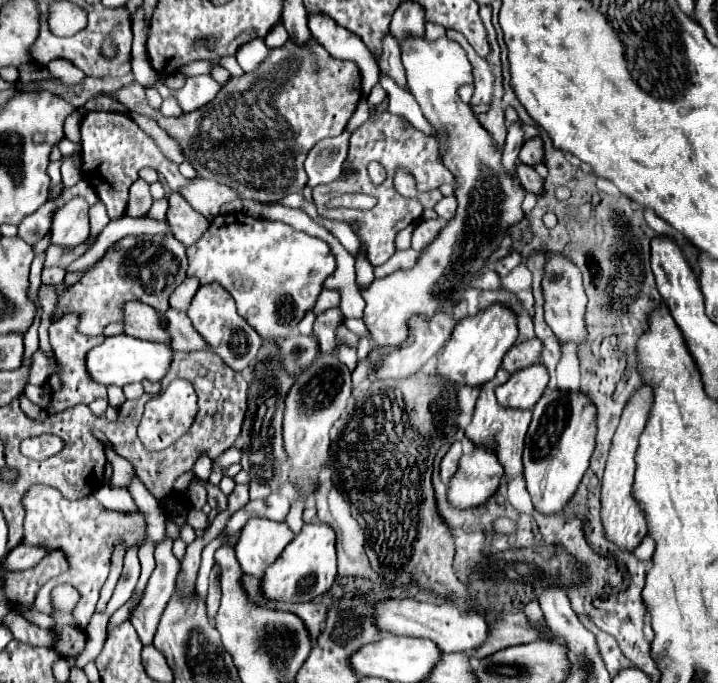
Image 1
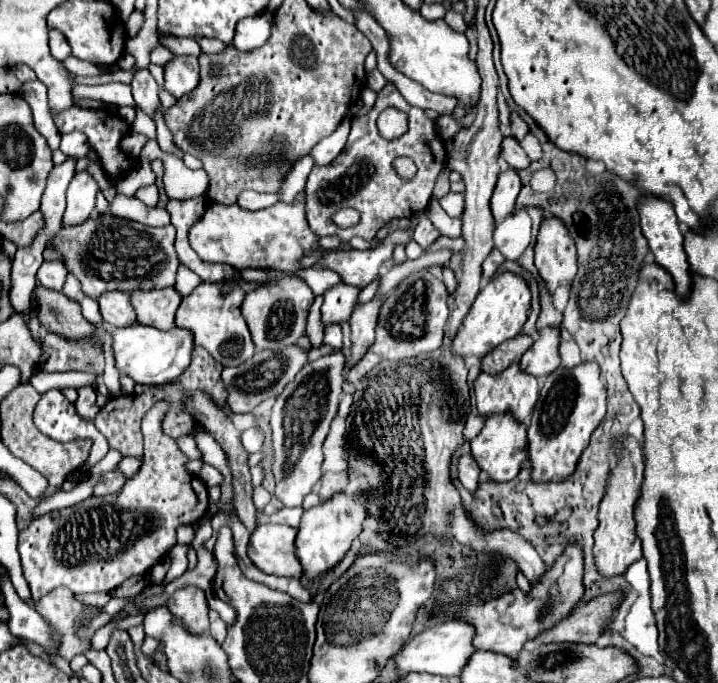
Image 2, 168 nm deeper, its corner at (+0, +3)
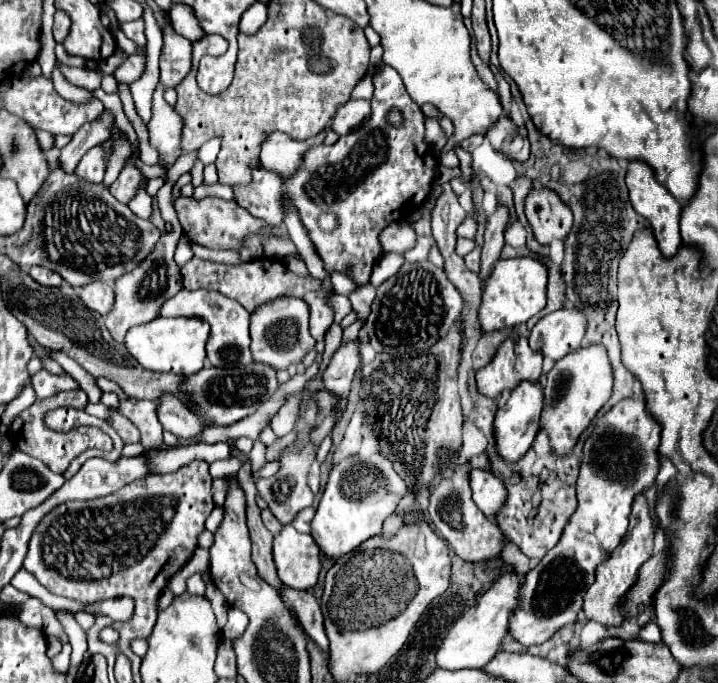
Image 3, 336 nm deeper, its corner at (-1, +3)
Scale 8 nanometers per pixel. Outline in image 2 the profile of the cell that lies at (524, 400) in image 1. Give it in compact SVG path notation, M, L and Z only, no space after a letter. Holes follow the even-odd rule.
M556 328L540 330L540 338L522 356L520 368L534 378L544 378L552 374L560 364L558 344L560 344L560 332Z

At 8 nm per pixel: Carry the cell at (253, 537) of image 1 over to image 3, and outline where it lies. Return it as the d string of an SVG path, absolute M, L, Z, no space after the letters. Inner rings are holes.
M293 526L283 528L273 542L273 560L283 584L297 590L309 590L317 584L321 558L313 536L301 534Z

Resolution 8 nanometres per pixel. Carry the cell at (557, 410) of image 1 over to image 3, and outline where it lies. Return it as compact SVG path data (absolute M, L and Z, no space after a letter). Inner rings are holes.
M603 344L581 346L579 350L557 360L545 380L545 408L541 412L541 428L551 438L551 450L567 454L573 450L581 432L595 418L599 408L611 398L613 368Z

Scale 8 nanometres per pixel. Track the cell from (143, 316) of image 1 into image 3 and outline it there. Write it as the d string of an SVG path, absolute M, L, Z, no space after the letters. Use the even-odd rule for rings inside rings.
M95 280L91 284L81 286L81 300L95 312L107 314L111 310L111 300L115 298L111 284L105 284L103 280Z

